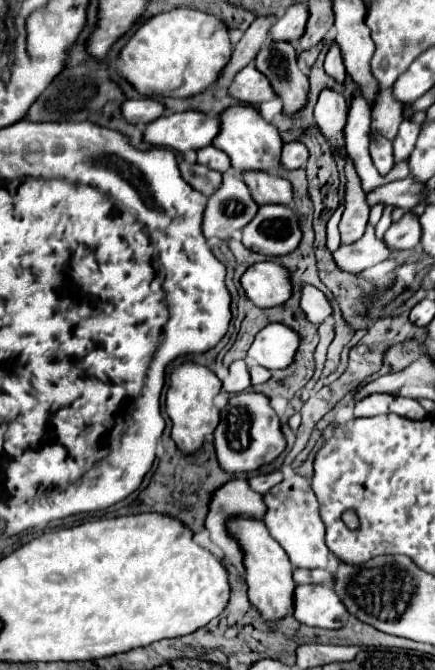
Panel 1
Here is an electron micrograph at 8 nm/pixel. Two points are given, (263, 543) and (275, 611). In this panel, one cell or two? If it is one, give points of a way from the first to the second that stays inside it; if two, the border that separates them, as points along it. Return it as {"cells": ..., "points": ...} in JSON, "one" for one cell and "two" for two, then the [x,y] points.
{"cells":"one","points":[[276,602]]}

